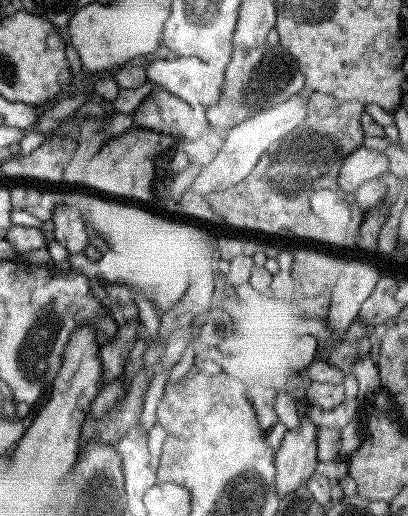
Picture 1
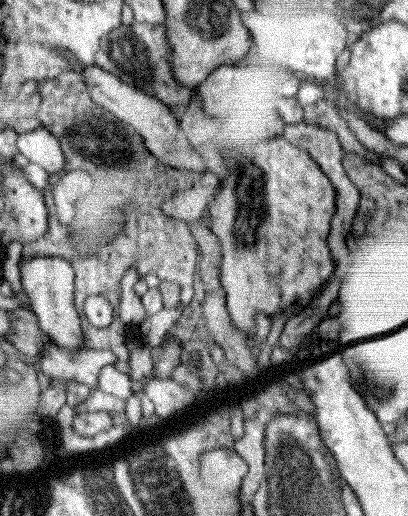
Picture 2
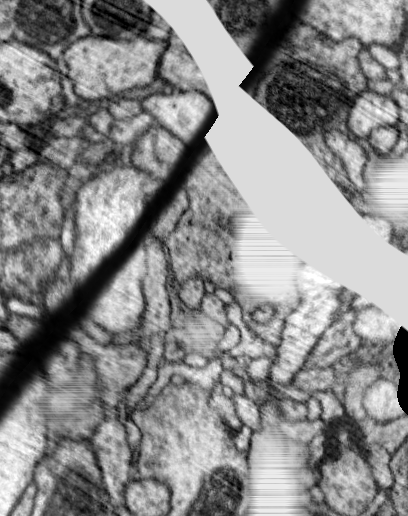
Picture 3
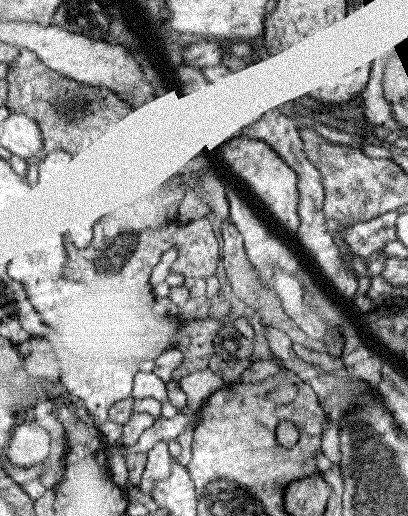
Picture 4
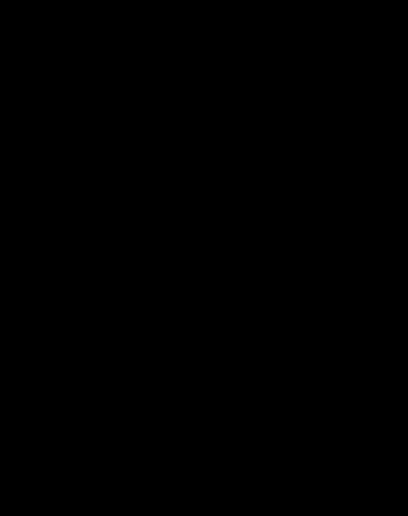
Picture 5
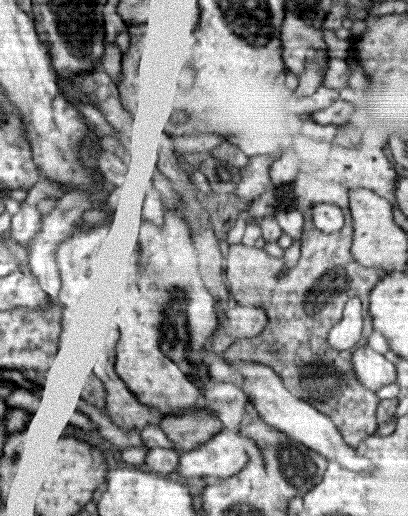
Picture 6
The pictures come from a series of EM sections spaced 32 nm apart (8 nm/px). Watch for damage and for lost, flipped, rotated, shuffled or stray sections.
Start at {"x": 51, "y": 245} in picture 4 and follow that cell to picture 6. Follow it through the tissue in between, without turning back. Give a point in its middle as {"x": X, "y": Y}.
{"x": 376, "y": 242}

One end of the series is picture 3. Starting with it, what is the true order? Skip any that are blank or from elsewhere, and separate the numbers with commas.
3, 1, 2, 6, 4

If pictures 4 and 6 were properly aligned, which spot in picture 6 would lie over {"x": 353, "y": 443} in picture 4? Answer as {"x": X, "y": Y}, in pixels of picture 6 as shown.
{"x": 91, "y": 49}

